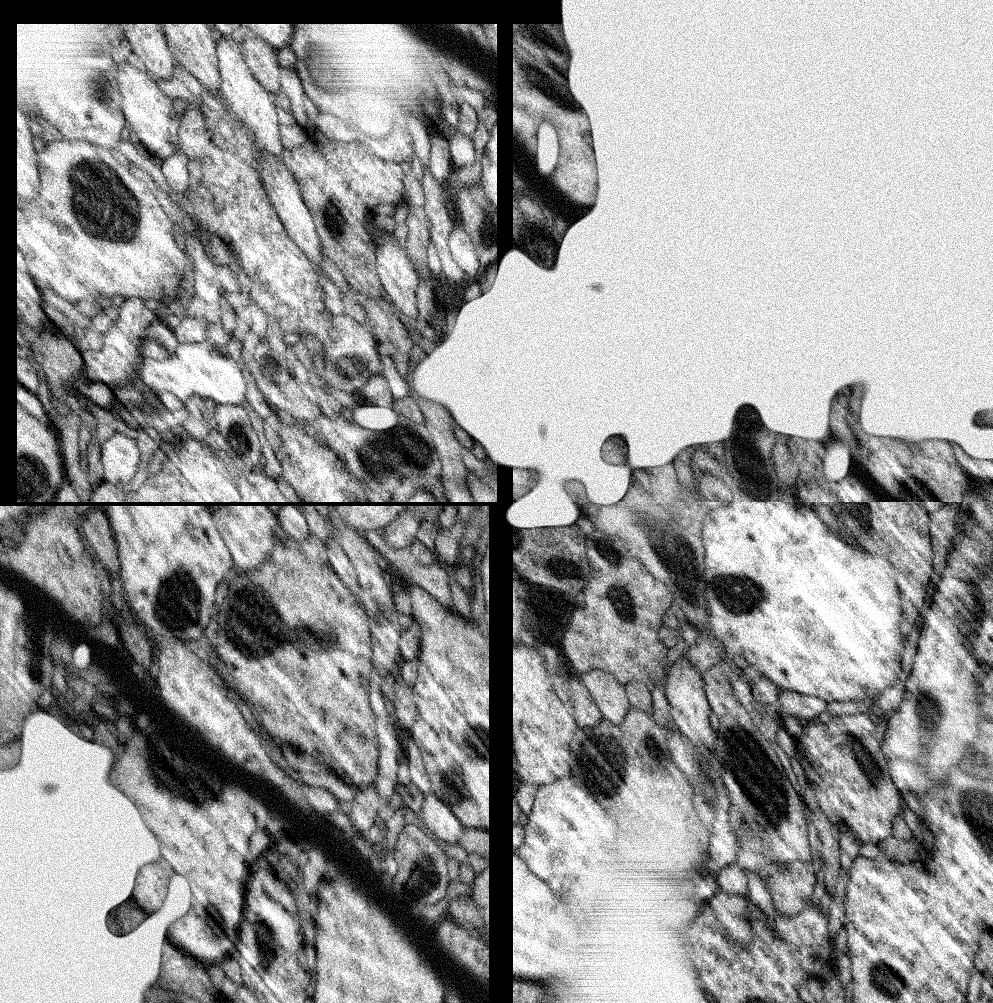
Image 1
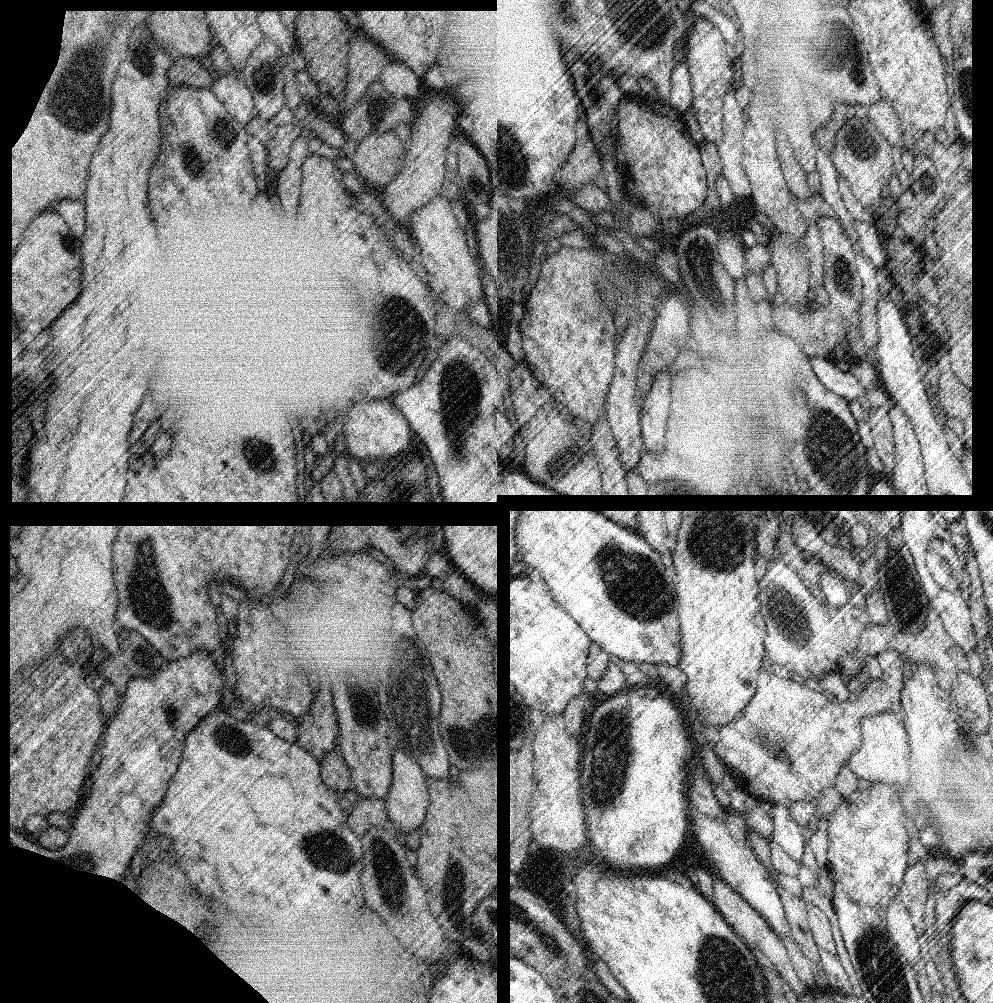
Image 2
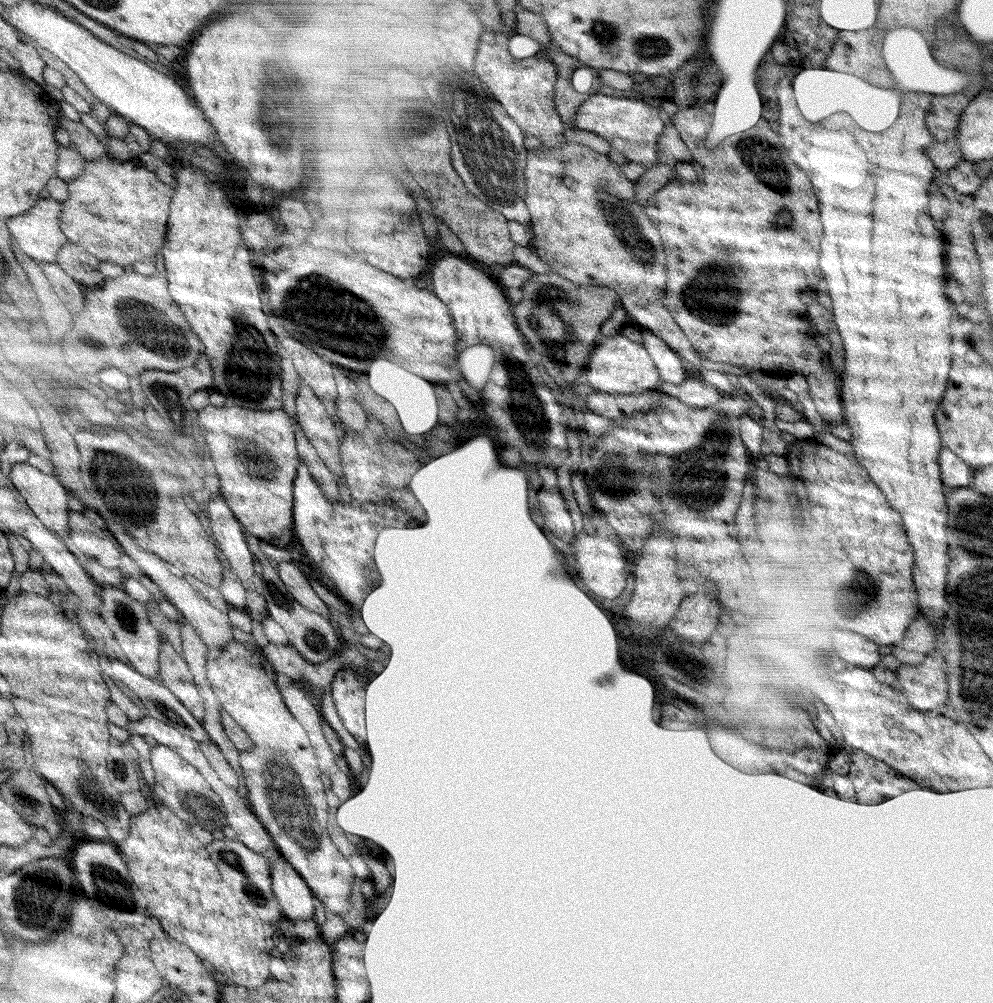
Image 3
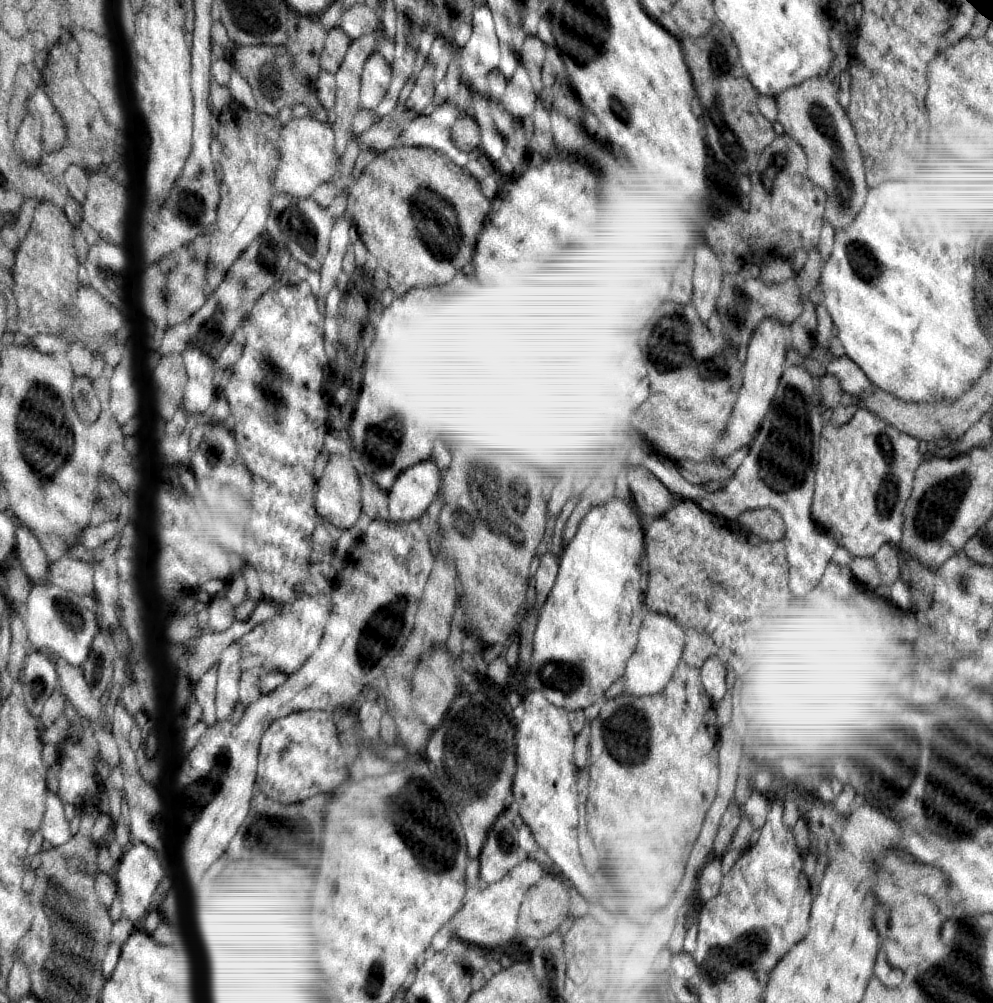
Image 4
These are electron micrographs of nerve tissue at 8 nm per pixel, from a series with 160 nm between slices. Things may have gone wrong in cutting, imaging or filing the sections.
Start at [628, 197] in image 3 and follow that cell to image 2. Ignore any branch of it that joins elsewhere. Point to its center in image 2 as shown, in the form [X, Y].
[357, 591]

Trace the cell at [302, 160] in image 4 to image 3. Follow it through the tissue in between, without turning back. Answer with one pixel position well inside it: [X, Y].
[40, 233]

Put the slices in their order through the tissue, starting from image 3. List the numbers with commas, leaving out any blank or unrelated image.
3, 2, 1, 4

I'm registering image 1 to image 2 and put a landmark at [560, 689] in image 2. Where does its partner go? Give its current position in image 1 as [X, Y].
[546, 797]

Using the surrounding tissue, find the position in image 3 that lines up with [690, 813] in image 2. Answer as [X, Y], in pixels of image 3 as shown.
[185, 114]

